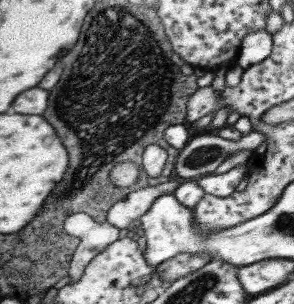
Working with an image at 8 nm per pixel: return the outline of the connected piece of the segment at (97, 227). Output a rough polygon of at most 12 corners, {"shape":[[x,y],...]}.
{"shape":[[82,212],[63,221],[77,237],[66,285],[77,283],[89,261],[119,239],[119,229]]}

